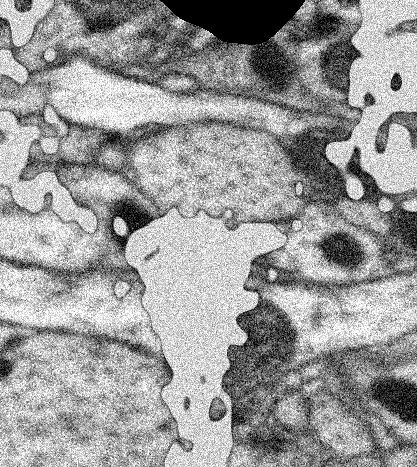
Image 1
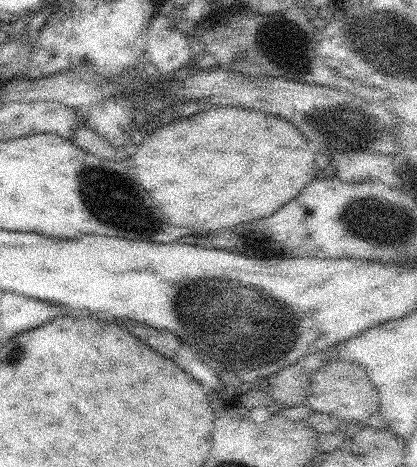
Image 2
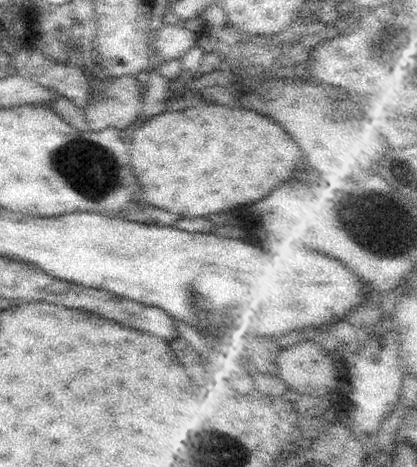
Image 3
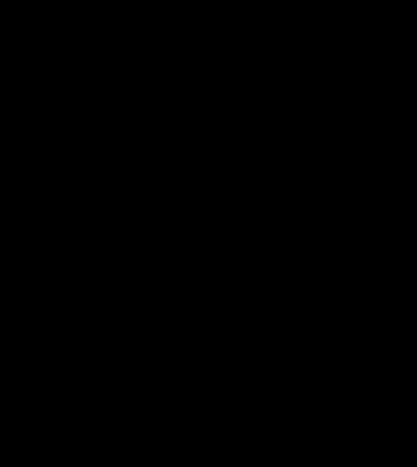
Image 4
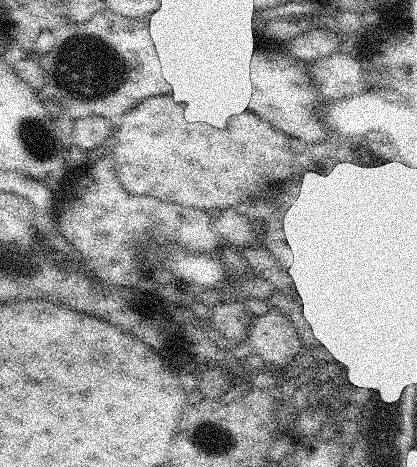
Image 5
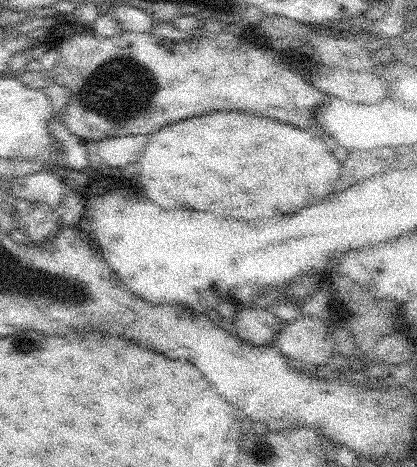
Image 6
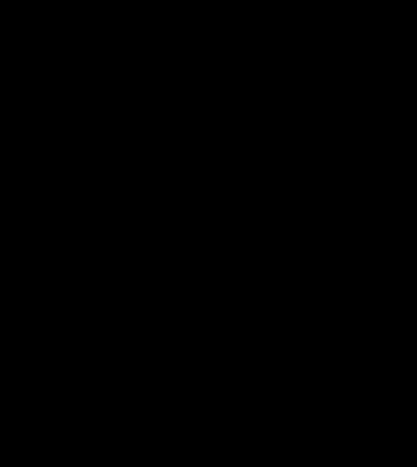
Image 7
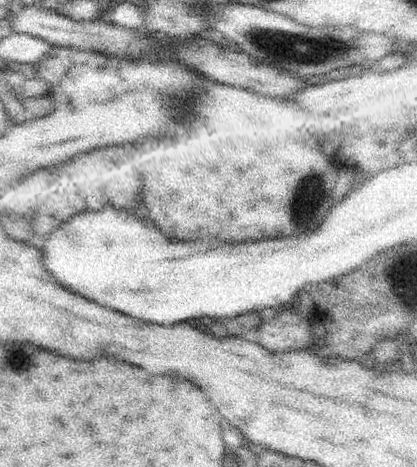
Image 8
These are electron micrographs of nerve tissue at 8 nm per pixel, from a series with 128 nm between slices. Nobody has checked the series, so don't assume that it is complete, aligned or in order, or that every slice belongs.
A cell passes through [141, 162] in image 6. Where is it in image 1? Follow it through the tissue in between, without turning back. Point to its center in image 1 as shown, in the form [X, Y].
[216, 175]

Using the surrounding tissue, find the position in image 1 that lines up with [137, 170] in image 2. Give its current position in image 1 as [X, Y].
[141, 177]

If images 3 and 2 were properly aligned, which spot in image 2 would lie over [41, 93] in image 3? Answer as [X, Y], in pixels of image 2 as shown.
[42, 118]

